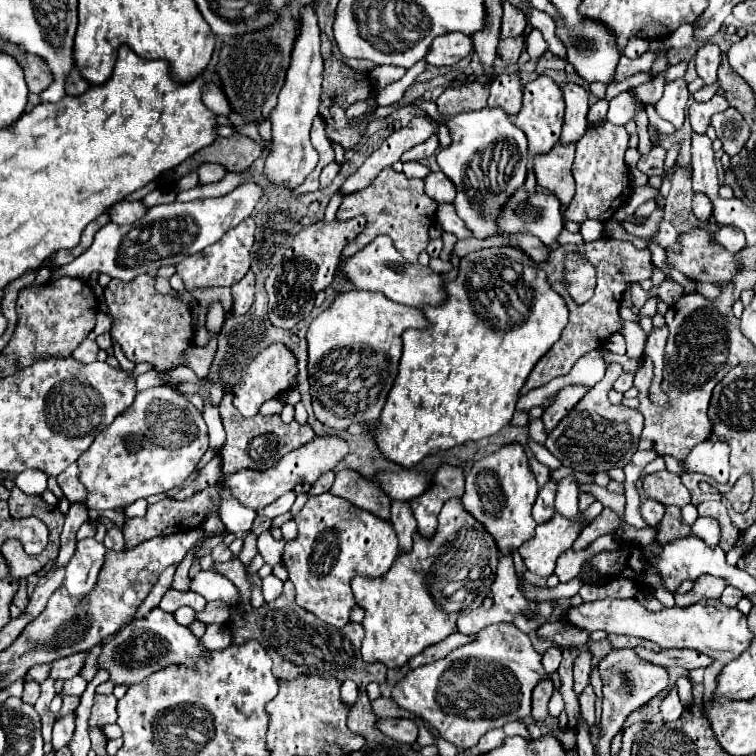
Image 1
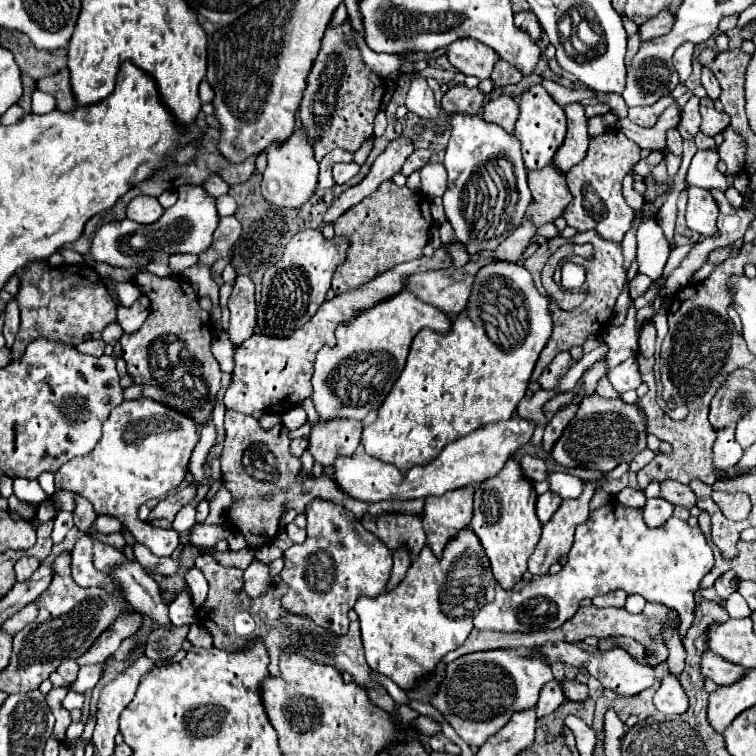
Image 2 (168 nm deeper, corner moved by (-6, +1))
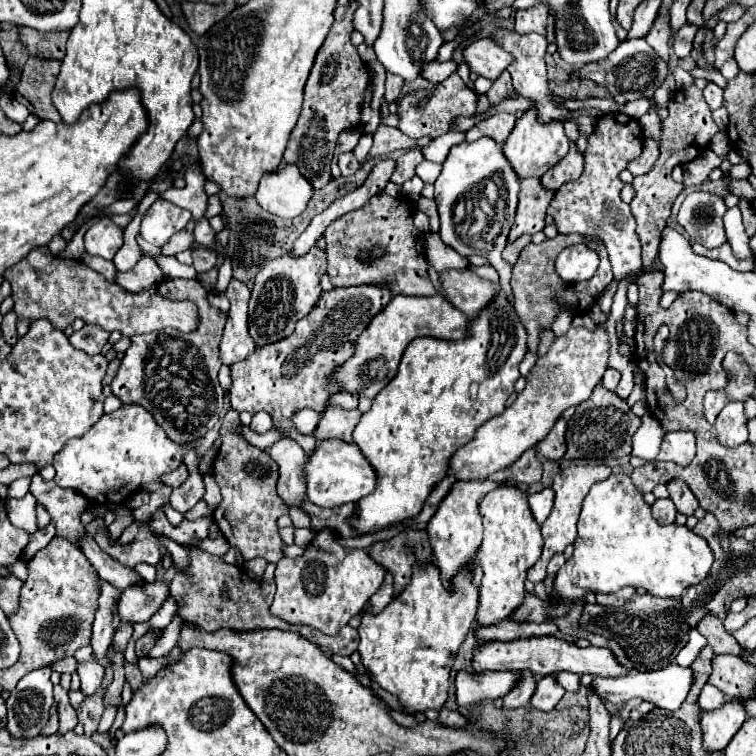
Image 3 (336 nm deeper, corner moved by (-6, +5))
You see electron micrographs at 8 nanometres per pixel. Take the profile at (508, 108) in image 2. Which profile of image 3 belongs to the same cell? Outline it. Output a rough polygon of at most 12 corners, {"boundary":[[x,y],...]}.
{"boundary":[[497,112],[467,132],[467,142],[489,136],[505,144],[517,120]]}

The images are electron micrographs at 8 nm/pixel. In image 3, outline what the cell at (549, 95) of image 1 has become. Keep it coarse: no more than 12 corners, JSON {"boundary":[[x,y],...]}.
{"boundary":[[529,108],[503,154],[517,178],[541,178],[569,150],[561,122]]}

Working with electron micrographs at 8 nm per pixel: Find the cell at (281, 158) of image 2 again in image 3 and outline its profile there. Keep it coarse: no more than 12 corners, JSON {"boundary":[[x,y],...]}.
{"boundary":[[297,166],[261,178],[255,198],[265,212],[295,218],[313,188]]}

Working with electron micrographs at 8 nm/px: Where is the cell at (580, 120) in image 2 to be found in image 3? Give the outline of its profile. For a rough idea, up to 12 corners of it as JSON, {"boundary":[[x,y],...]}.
{"boundary":[[571,142],[569,154],[541,176],[541,184],[559,190],[563,182],[577,180],[583,156]]}

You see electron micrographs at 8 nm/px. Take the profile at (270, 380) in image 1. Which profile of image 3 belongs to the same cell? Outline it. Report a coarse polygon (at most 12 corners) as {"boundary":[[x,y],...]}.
{"boundary":[[323,292],[291,336],[231,366],[231,408],[267,412],[305,454],[301,408],[325,412],[331,372],[389,300]]}

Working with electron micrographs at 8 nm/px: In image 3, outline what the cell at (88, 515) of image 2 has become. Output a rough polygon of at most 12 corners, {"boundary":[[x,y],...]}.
{"boundary":[[109,532],[95,536],[101,550],[123,566],[139,562],[157,566],[159,542],[135,538],[129,546],[109,542]]}

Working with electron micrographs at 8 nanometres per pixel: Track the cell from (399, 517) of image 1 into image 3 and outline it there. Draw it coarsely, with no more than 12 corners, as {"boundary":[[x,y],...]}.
{"boundary":[[385,576],[379,592],[361,612],[381,612],[393,598],[393,578]]}

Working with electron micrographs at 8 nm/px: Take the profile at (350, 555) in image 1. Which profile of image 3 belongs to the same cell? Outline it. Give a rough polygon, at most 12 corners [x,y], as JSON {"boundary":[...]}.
{"boundary":[[321,530],[277,562],[271,612],[333,636],[385,570]]}

